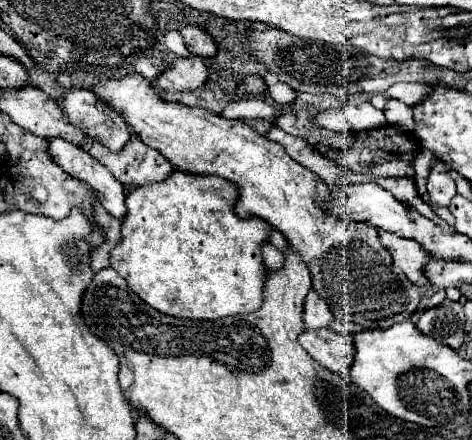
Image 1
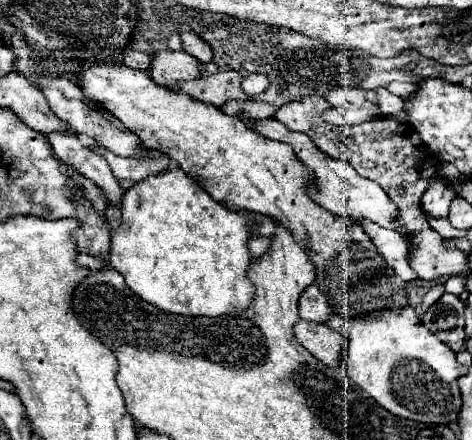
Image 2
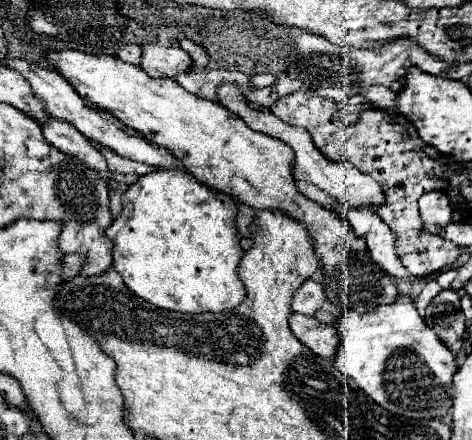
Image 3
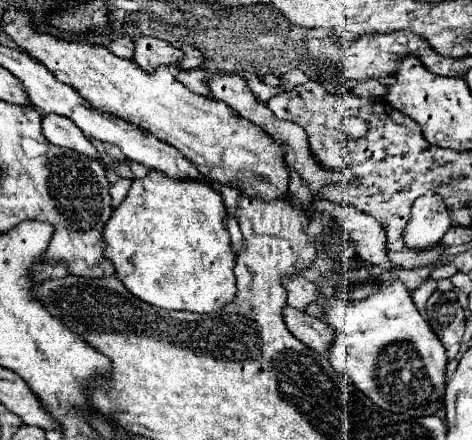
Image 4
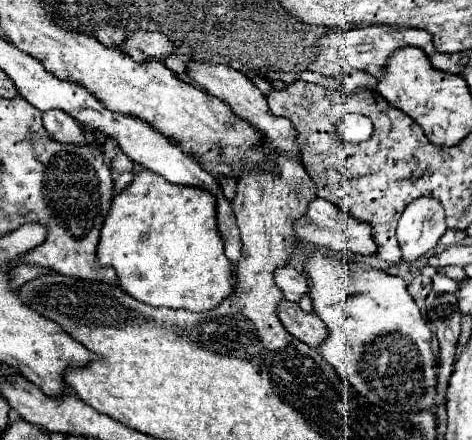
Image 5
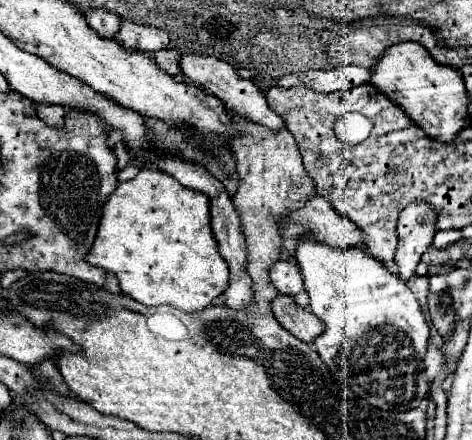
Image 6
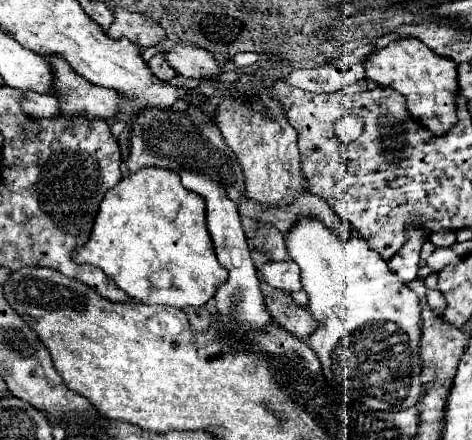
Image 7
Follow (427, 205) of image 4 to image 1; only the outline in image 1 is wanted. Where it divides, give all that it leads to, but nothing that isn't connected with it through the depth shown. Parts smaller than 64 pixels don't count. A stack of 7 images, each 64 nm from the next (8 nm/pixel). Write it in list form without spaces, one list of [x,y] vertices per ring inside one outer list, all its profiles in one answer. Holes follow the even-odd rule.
[[[436,160],[436,164],[432,166],[426,186],[428,186],[430,204],[434,204],[434,206],[448,206],[450,200],[456,196],[456,184],[446,174],[446,164],[440,160]]]

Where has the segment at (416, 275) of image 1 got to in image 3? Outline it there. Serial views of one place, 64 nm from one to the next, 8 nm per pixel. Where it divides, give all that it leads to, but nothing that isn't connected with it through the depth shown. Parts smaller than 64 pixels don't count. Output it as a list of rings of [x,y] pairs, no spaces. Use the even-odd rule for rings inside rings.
[[[332,204],[332,208],[328,210],[344,216],[352,224],[354,232],[360,234],[362,240],[366,240],[366,252],[372,258],[372,262],[376,262],[376,266],[380,266],[388,276],[394,278],[410,276],[396,256],[394,250],[396,236],[376,214],[372,214],[370,210],[346,210],[342,204]]]

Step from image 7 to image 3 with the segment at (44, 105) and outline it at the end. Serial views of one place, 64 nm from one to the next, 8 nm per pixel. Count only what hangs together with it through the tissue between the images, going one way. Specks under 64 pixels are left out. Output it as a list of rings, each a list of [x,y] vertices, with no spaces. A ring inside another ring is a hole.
[[[48,118],[48,122],[42,126],[44,138],[58,150],[72,154],[76,158],[80,158],[82,162],[86,162],[90,168],[98,170],[100,176],[104,176],[106,180],[110,180],[110,172],[106,168],[106,160],[104,156],[90,144],[90,140],[86,136],[82,136],[78,132],[76,126],[68,124],[66,120],[56,120],[56,118]]]

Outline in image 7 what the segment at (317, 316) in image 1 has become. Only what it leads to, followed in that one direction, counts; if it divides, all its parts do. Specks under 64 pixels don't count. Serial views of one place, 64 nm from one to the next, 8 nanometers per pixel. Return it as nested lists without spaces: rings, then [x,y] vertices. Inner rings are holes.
[[[288,260],[288,262],[266,262],[260,266],[260,276],[272,288],[278,288],[284,292],[296,292],[302,288],[300,268],[292,260]]]

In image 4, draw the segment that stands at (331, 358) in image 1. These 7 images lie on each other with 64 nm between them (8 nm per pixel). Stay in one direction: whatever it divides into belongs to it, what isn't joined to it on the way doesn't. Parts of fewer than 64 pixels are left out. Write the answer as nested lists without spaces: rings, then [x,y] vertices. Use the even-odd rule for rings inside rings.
[[[284,306],[284,324],[286,328],[296,336],[300,338],[306,346],[310,346],[312,350],[324,354],[330,344],[332,344],[332,338],[334,338],[334,332],[332,328],[328,328],[328,324],[324,324],[320,318],[314,318],[314,316],[308,316],[306,312],[302,310],[296,310],[292,306]]]

